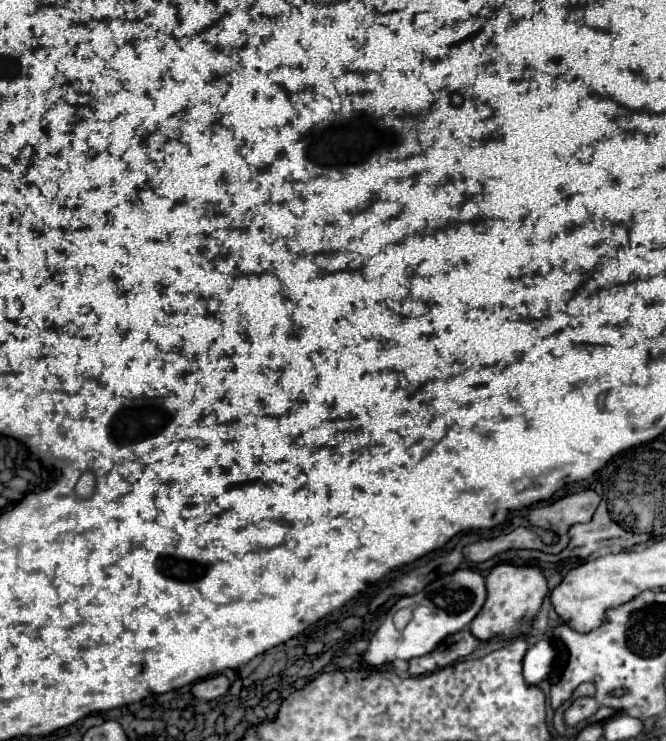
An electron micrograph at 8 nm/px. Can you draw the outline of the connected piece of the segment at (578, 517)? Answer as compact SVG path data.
M587 489L567 495L551 505L537 505L529 511L529 521L535 527L557 533L559 537L569 537L569 527L575 523L589 523L601 497Z

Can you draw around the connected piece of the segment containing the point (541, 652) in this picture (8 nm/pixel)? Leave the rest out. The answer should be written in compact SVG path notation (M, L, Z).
M537 641L529 647L525 659L523 659L523 675L527 685L539 685L553 667L555 661L555 649L549 641Z

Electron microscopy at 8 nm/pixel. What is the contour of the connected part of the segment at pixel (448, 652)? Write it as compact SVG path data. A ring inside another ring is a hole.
M463 629L451 637L447 637L435 651L431 651L427 657L417 657L409 661L409 673L411 675L425 675L433 673L437 669L443 669L447 665L453 665L455 661L471 655L479 641L471 637L469 629Z

